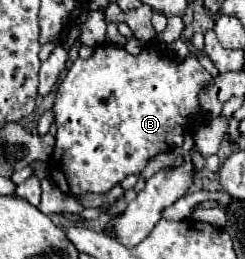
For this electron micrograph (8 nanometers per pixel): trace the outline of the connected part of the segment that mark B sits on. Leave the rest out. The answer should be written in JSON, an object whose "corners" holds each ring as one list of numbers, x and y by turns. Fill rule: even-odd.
{"corners":[[102,44,88,60,76,58,56,92,52,108,54,124,58,128,56,148,50,158,52,180,64,194,80,196,86,192,108,192,126,176,138,176,150,158,182,144,190,116,200,110,198,92,210,80,212,76,202,68,196,56,190,54,182,62,172,62,168,54,156,52,150,46,146,46,142,54,132,56,122,46]]}

